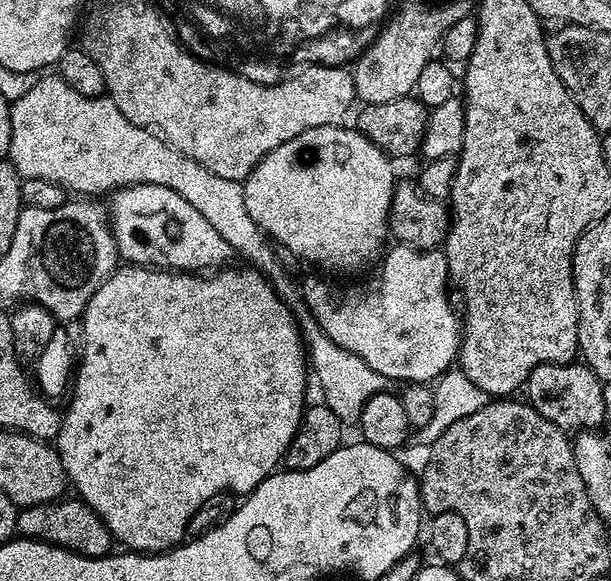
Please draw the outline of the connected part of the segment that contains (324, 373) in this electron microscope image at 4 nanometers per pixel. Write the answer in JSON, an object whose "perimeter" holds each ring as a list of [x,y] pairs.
{"perimeter":[[[311,315],[301,317],[301,333],[305,338],[310,366],[316,381],[322,390],[323,403],[327,405],[346,426],[354,426],[359,423],[362,407],[374,396],[375,393],[383,392],[390,382],[384,375],[372,370],[364,359],[358,358],[353,352],[339,348],[329,336],[322,332],[316,320]]]}

